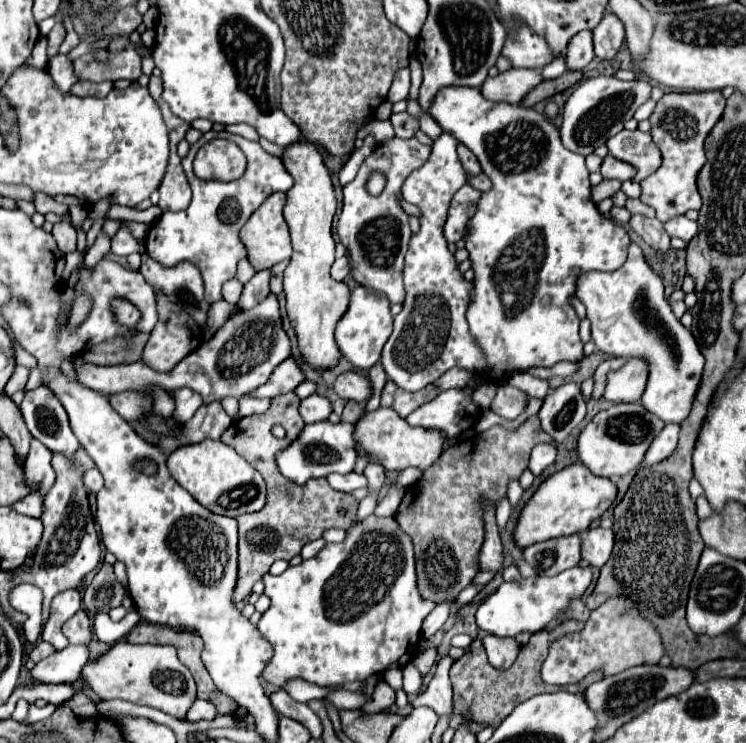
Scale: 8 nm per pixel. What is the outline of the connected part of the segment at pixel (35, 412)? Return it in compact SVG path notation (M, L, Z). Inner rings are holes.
M39 386L31 392L25 392L21 412L29 432L49 450L63 452L71 458L71 454L79 448L79 440L69 428L67 412L49 388Z

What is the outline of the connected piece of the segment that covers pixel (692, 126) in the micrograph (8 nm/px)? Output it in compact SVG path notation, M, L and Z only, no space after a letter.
M671 92L665 94L659 102L655 112L651 114L651 136L653 142L661 148L663 166L641 182L641 200L655 208L657 218L667 222L675 216L683 216L687 210L701 208L701 196L695 186L695 178L705 162L703 142L715 122L721 118L725 108L725 98L721 92Z

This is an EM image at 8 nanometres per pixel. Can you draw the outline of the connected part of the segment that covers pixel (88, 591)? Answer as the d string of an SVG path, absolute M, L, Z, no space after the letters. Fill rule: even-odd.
M103 564L103 568L95 574L93 582L85 588L83 604L91 614L109 612L111 608L121 606L123 592L123 586L115 580L113 568L109 564Z

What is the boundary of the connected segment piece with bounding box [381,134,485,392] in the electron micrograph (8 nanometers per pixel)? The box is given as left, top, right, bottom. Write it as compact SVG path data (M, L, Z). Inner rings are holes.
M441 134L433 144L429 160L411 172L403 182L403 200L419 208L419 232L411 236L409 252L405 256L405 302L403 310L395 316L395 330L387 340L381 364L399 388L417 392L445 374L449 368L459 366L477 374L483 370L483 354L469 334L465 312L471 304L473 284L463 278L455 254L449 252L443 236L443 224L455 192L467 182L465 170L457 158L457 142L451 134Z

